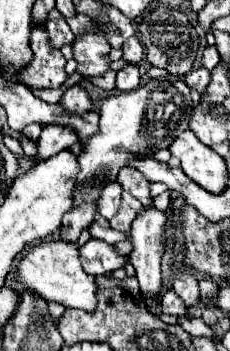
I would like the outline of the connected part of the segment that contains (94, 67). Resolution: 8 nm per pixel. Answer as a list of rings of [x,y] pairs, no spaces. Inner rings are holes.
[[[100,24],[96,26],[98,26],[98,32],[86,32],[74,40],[74,58],[78,62],[78,72],[82,72],[86,78],[102,76],[110,68],[110,58],[108,58],[110,44],[104,40],[104,32],[100,32]]]

